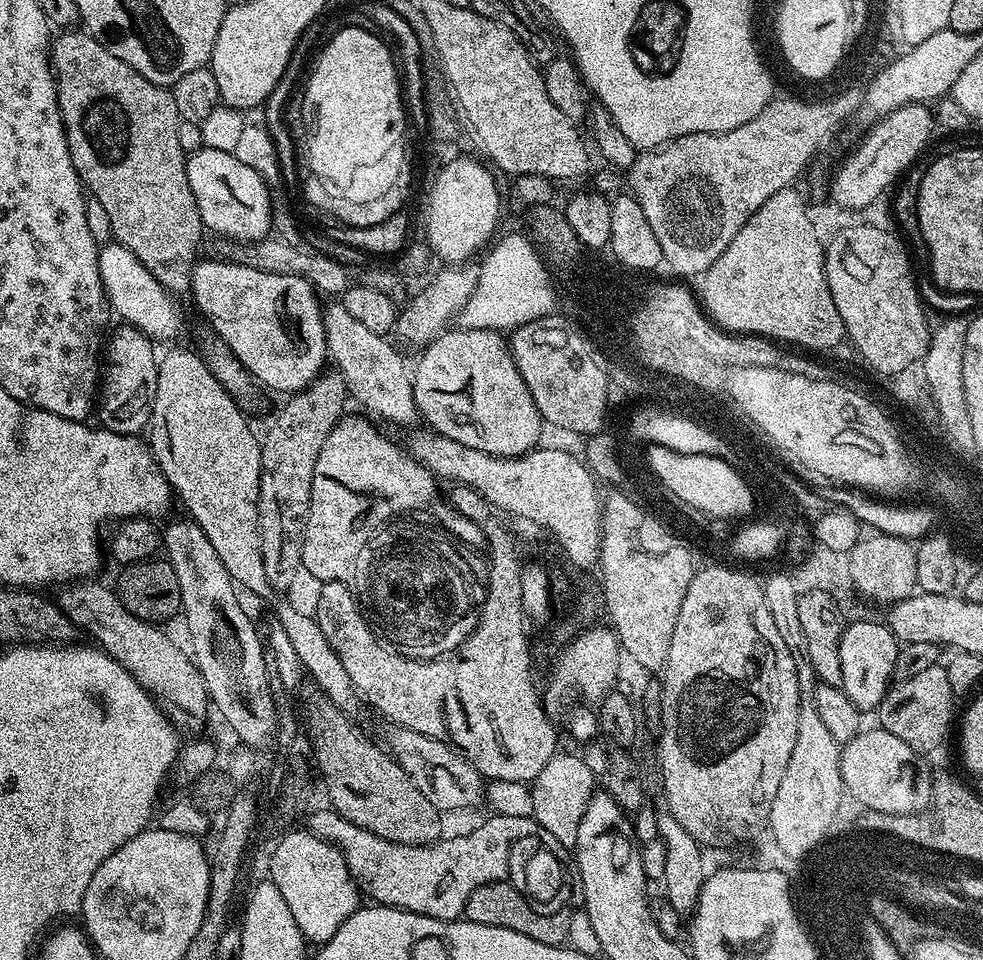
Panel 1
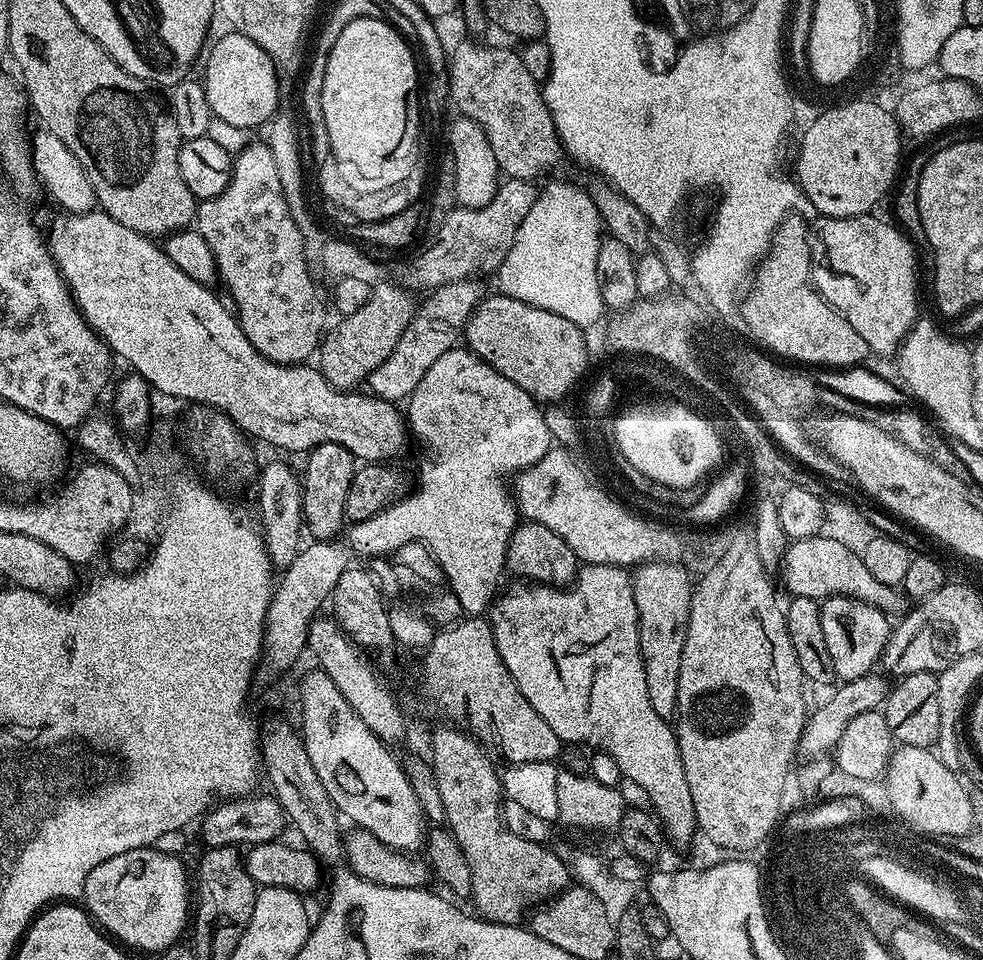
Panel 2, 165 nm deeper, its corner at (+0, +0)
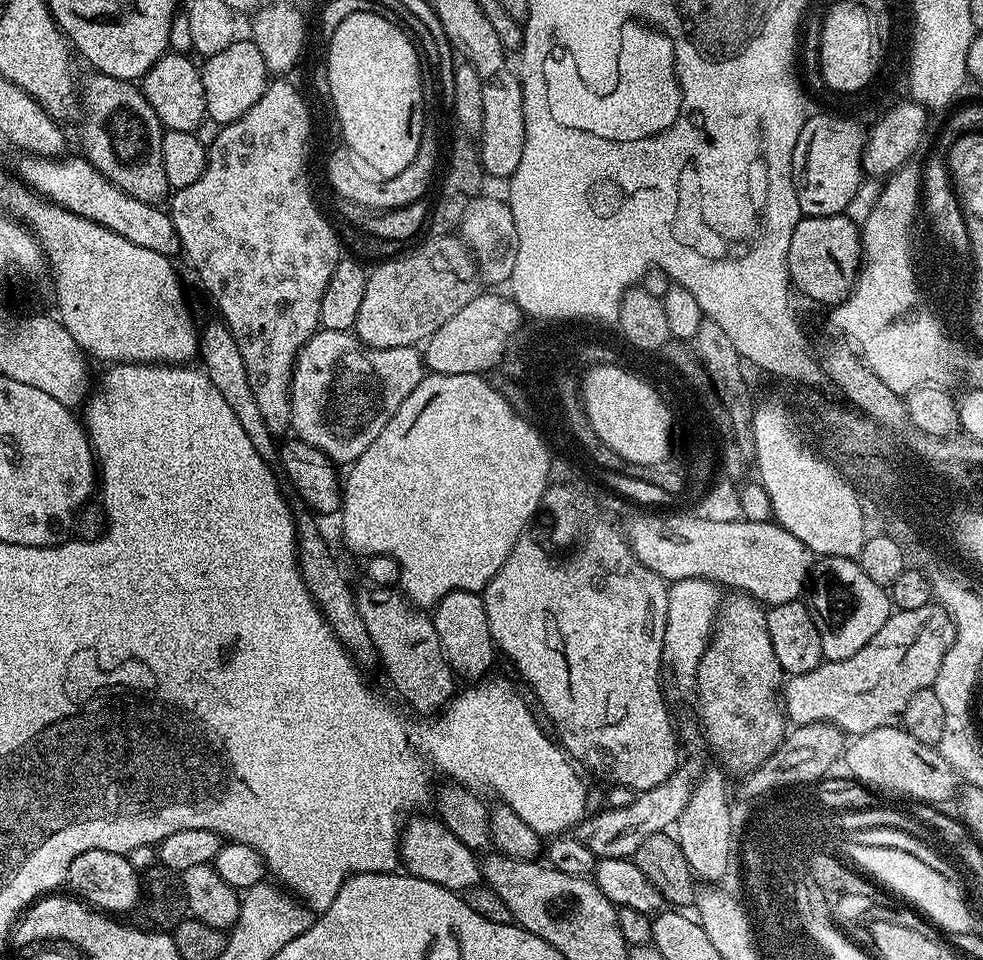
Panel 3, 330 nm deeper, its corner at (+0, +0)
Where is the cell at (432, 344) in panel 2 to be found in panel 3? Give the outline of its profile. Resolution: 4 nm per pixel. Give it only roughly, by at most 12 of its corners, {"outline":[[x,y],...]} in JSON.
{"outline":[[320,328],[292,370],[291,431],[337,466],[426,374],[419,347]]}

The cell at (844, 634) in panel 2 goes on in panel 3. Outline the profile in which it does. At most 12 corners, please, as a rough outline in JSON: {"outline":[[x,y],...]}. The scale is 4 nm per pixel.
{"outline":[[825,556],[810,607],[825,660],[850,658],[894,611],[859,559]]}

